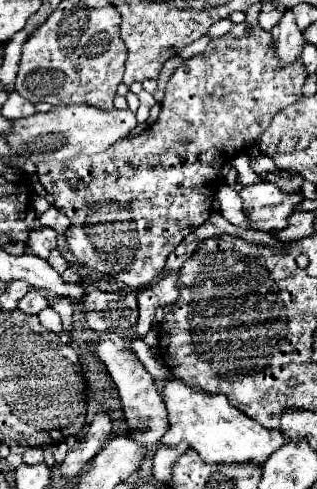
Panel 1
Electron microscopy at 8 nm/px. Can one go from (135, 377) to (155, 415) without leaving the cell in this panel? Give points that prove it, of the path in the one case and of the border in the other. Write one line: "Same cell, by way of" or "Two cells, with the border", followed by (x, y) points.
Same cell, by way of (131, 401)

